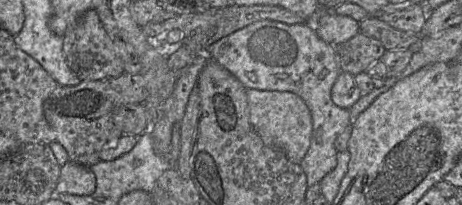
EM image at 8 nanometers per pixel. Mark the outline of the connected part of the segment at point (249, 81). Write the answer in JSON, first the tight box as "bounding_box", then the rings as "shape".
{"bounding_box":[206,20,398,187],"shape":[[[272,20],[258,21],[214,42],[207,48],[206,54],[208,58],[217,61],[230,71],[247,89],[289,91],[304,100],[311,112],[313,127],[310,146],[299,164],[306,174],[308,187],[319,183],[326,174],[335,168],[338,152],[335,149],[334,142],[337,136],[347,125],[350,123],[354,124],[358,116],[366,110],[380,94],[384,93],[398,82],[398,75],[385,78],[385,83],[382,87],[374,89],[368,94],[361,95],[350,109],[337,106],[331,99],[332,87],[340,72],[342,72],[339,66],[337,47],[323,41],[318,36],[315,26],[309,26],[306,23],[291,25]]]}

